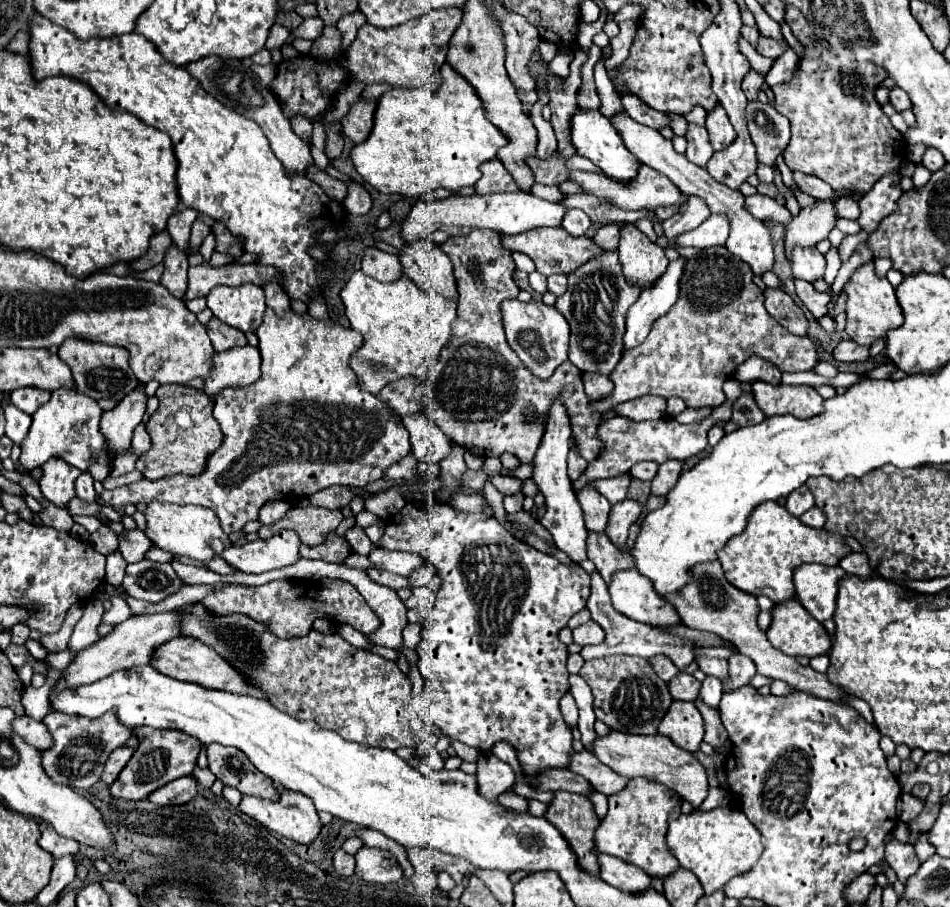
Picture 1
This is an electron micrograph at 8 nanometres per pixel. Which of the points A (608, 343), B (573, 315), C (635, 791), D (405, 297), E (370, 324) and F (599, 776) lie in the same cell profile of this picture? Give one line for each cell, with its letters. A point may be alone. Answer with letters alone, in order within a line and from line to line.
A B
C
D E
F

